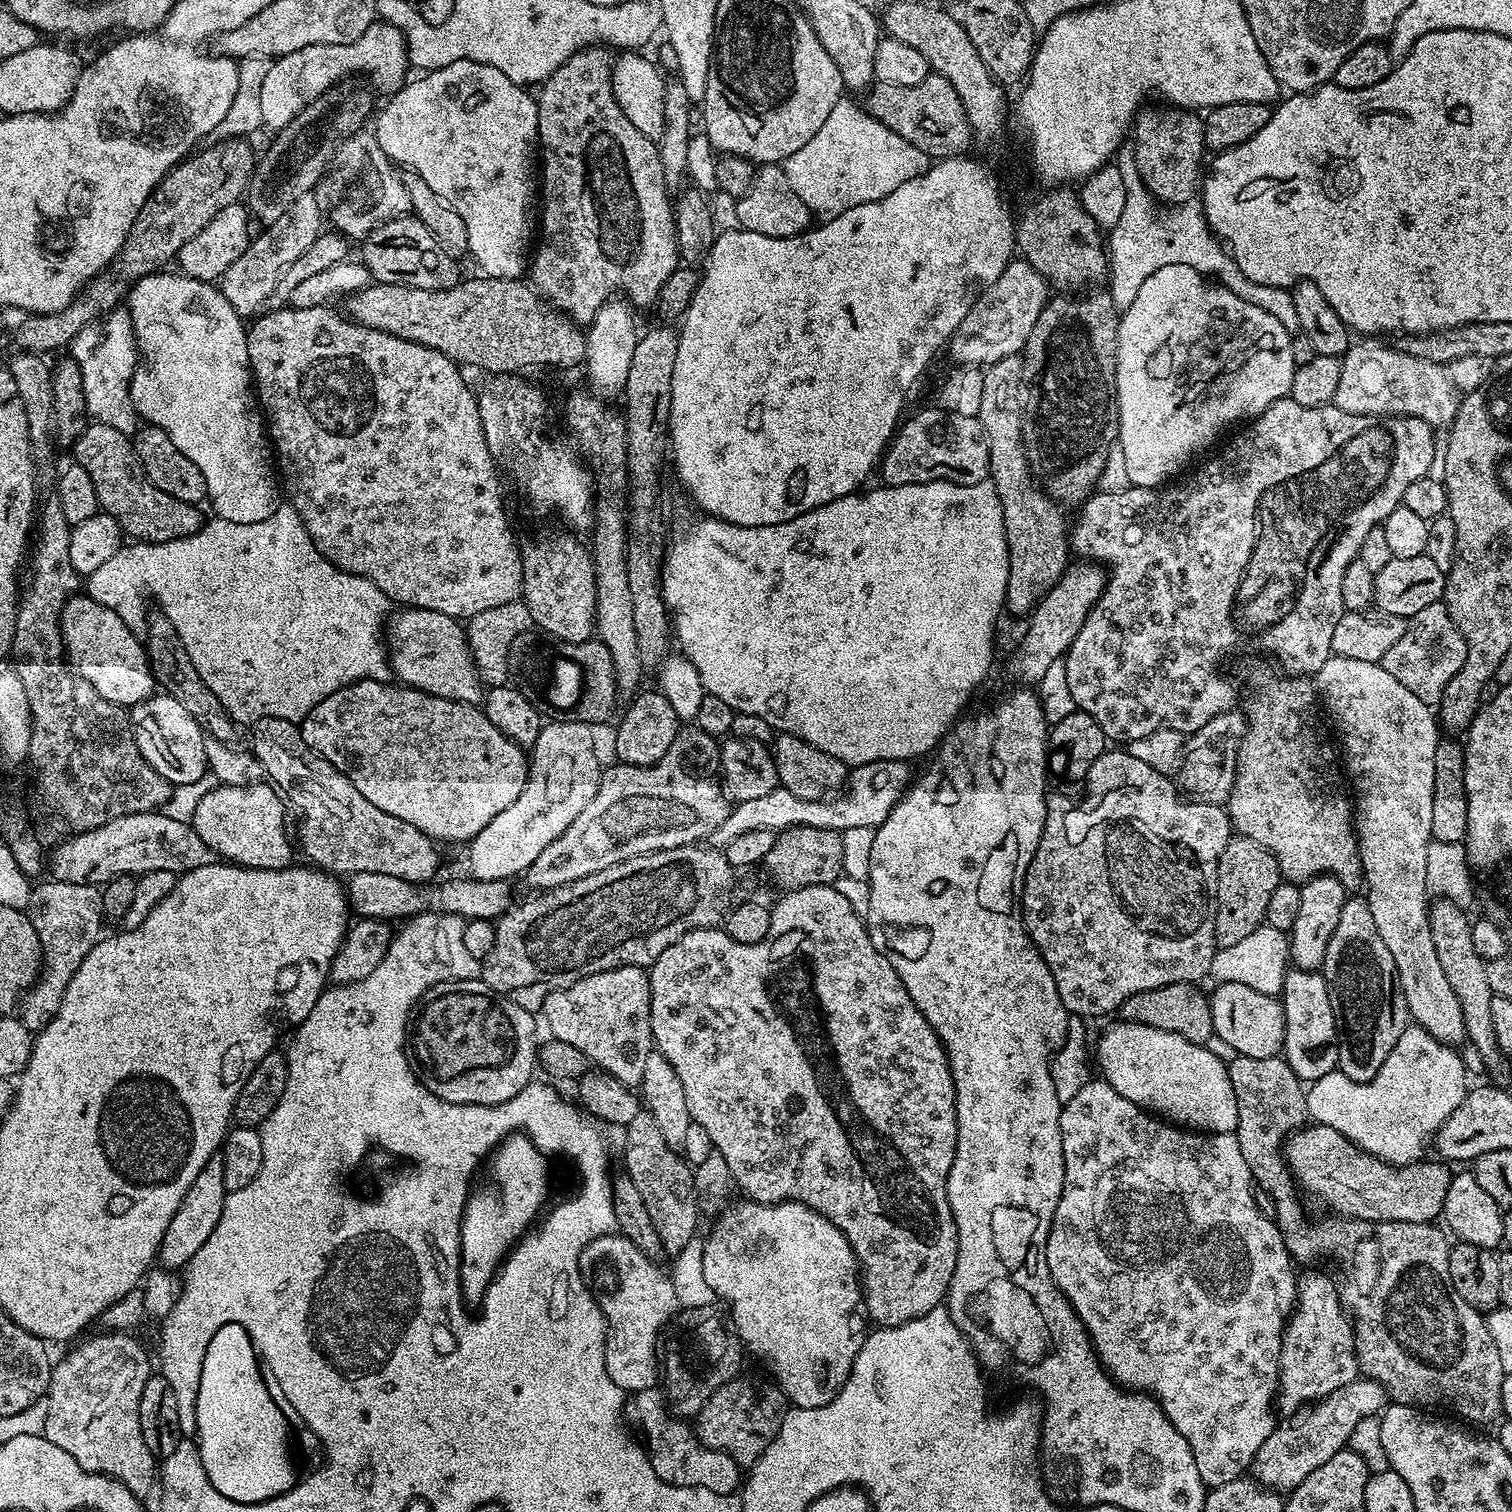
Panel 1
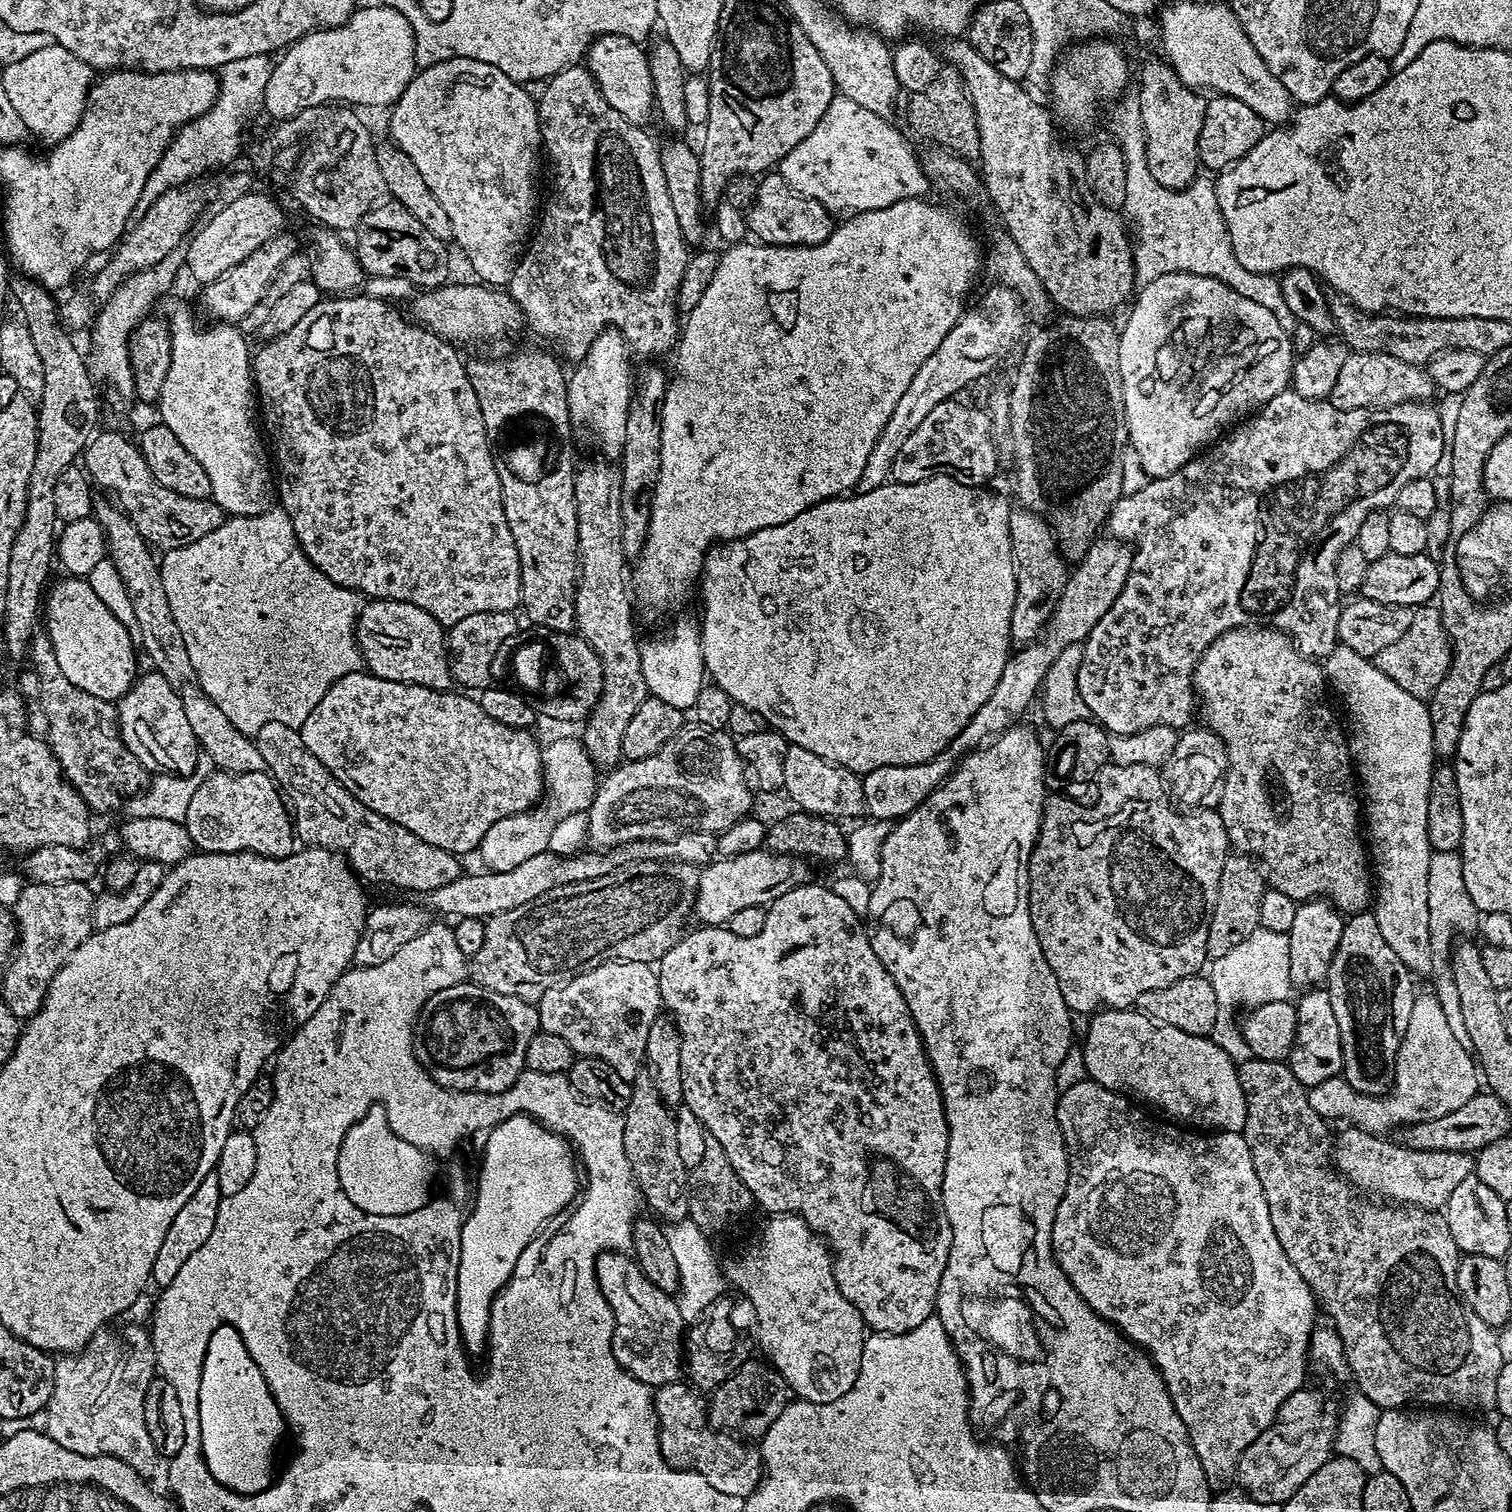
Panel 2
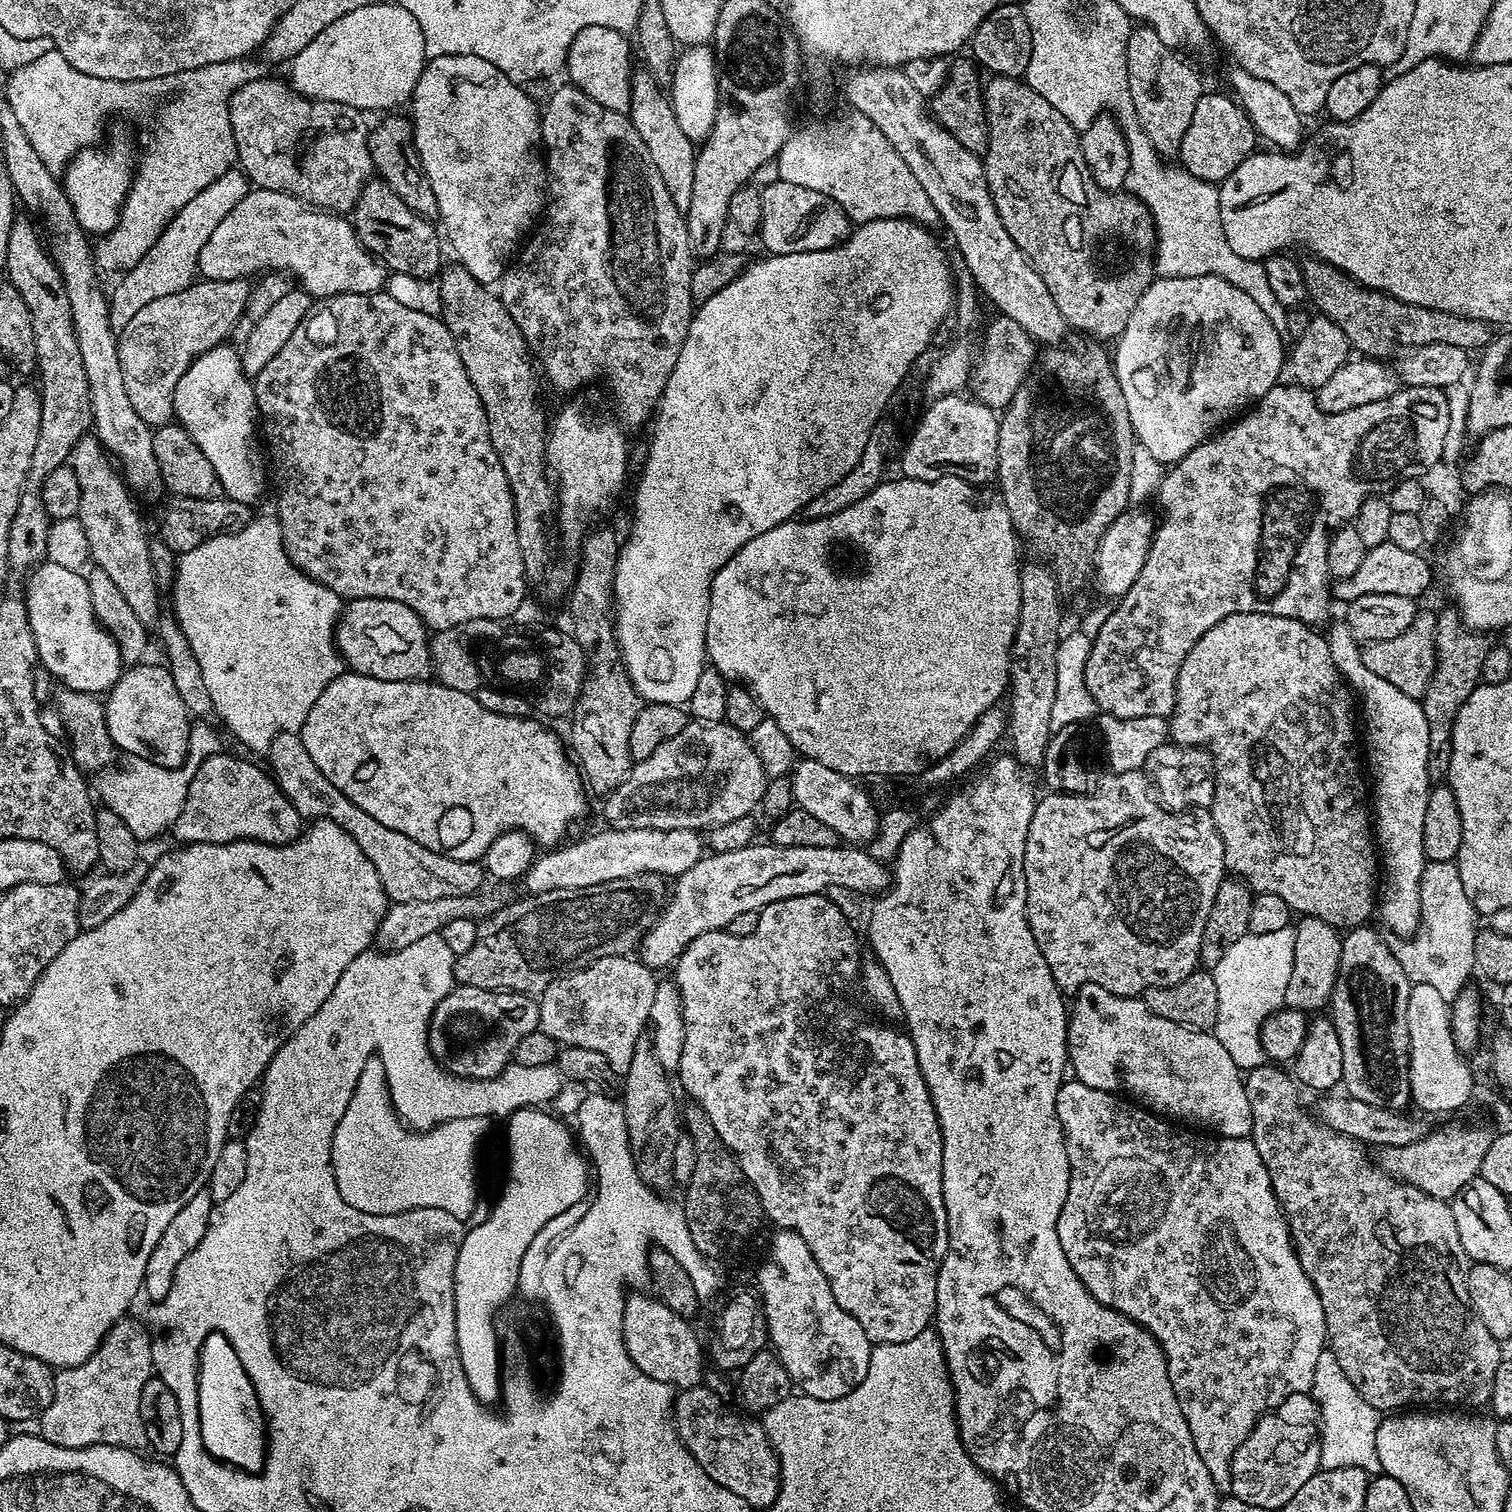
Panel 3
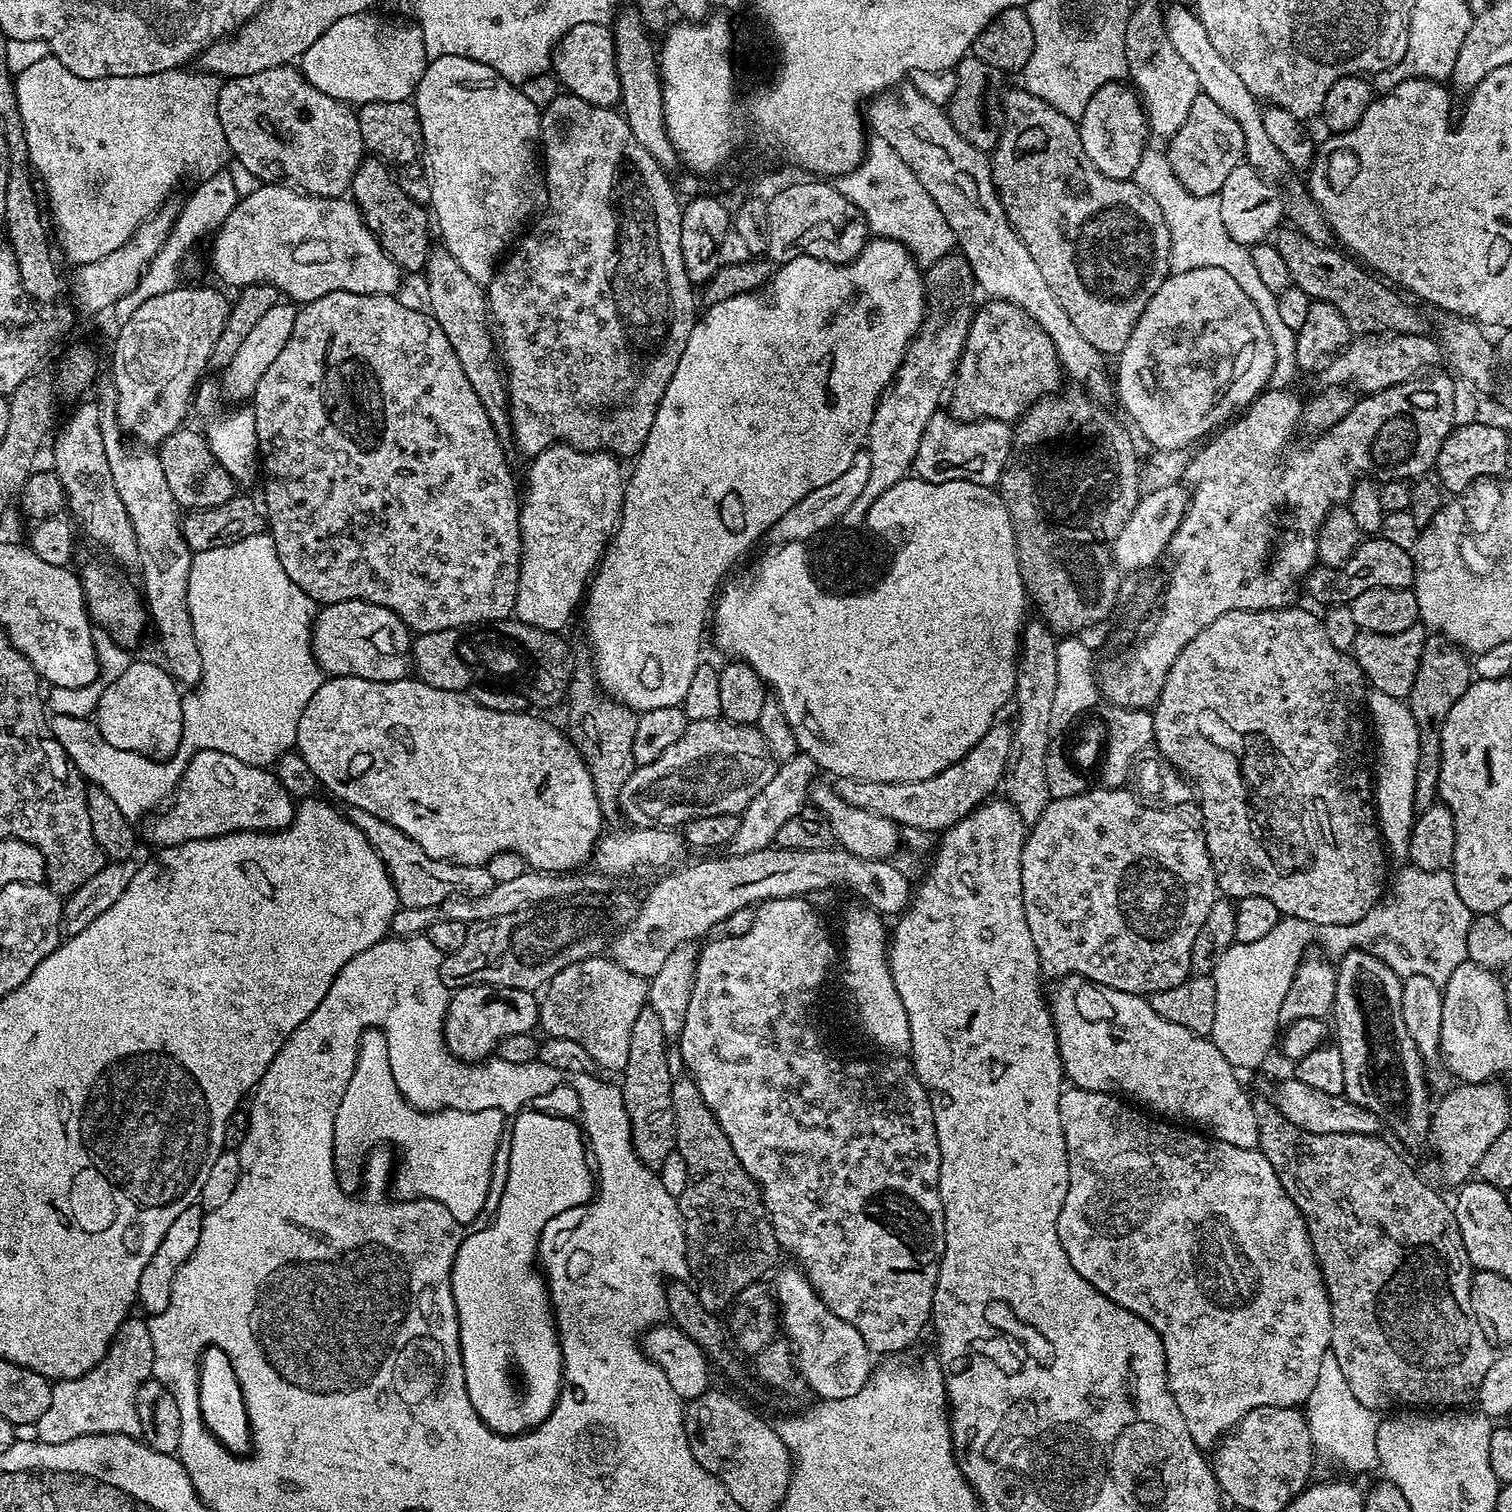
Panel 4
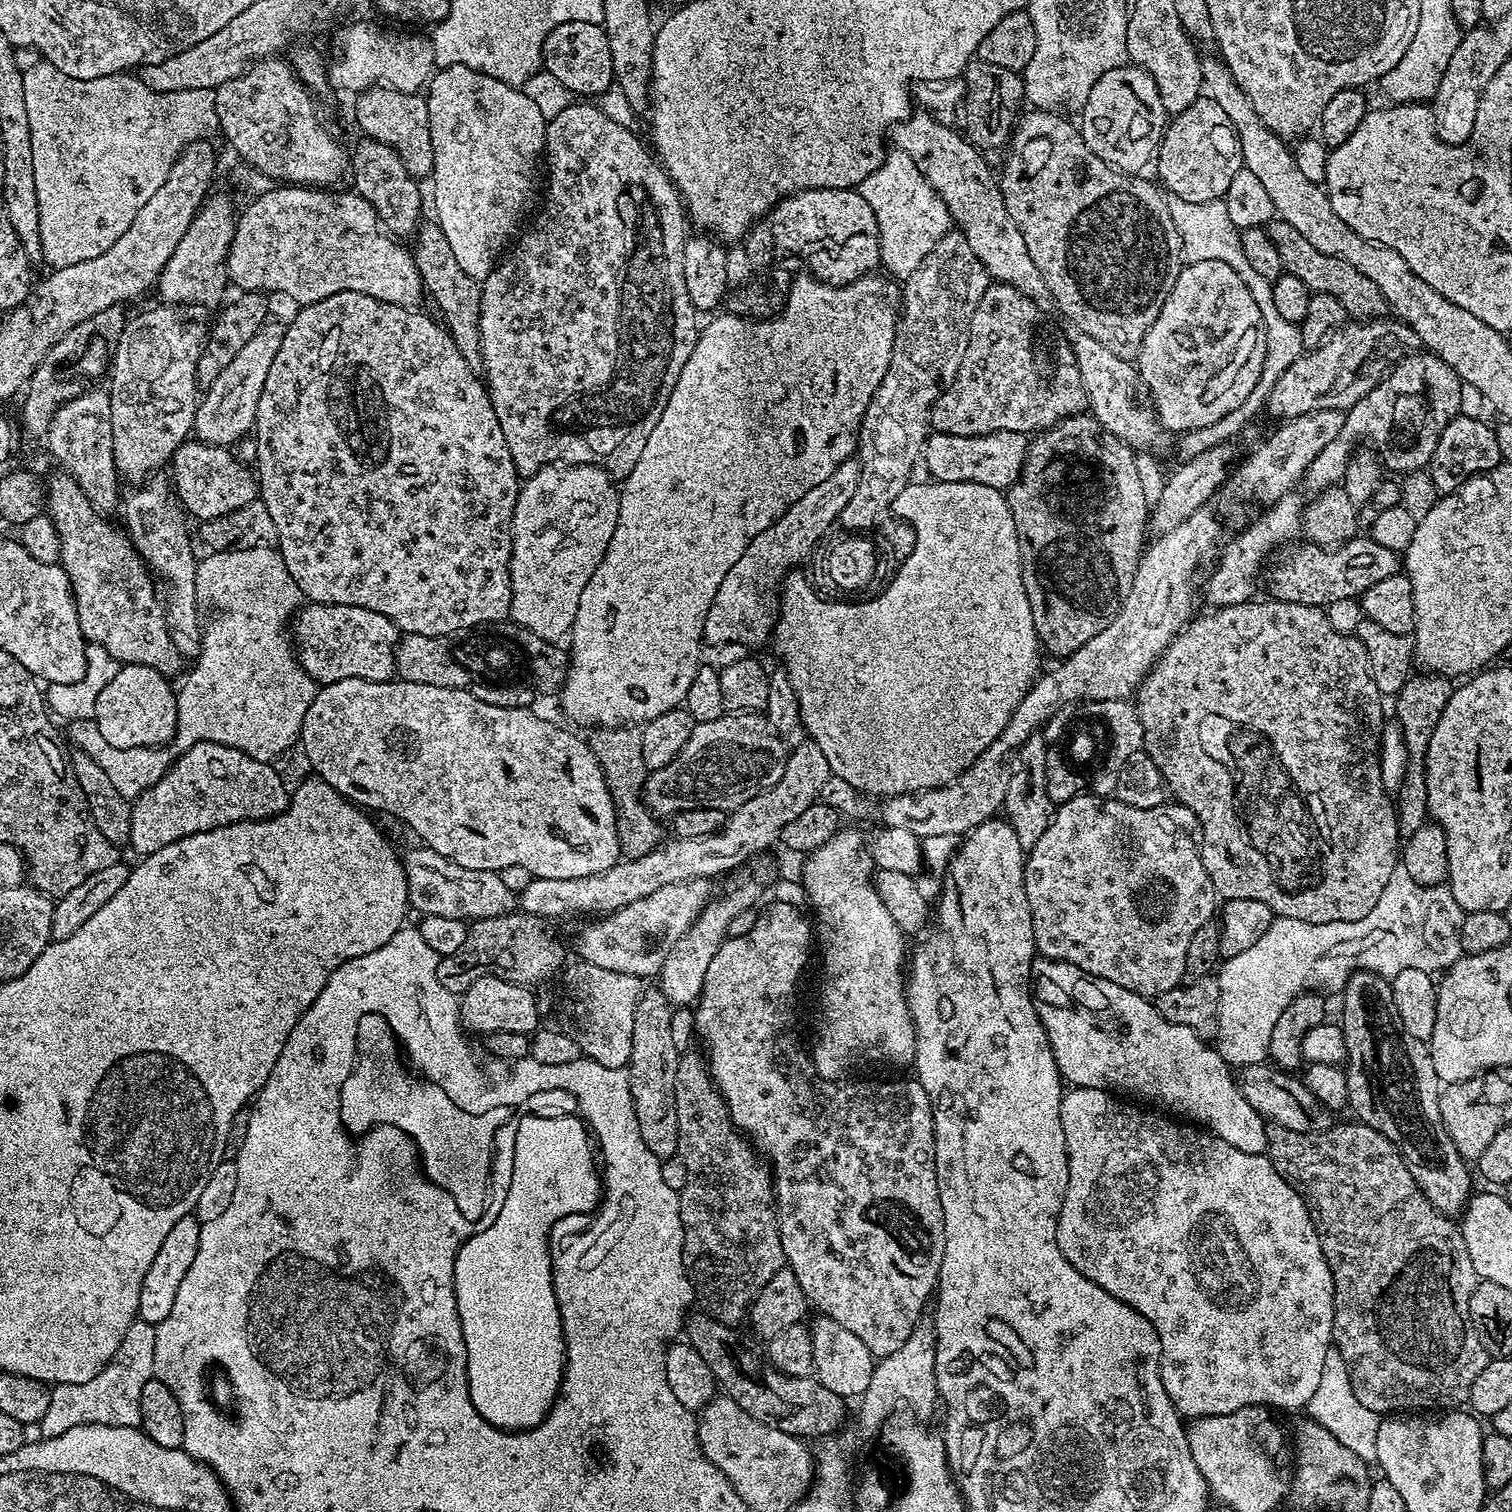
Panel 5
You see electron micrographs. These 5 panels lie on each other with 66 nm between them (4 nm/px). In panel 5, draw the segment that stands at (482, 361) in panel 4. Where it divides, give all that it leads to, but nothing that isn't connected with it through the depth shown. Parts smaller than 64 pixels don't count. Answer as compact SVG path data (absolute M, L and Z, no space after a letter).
M435 222L421 223L414 233L416 248L411 249L412 257L420 280L424 283L425 293L436 302L440 310L442 323L454 338L454 346L458 346L458 354L466 358L473 370L481 367L480 362L480 289L481 281L470 278L466 270L454 258L450 241L442 234L442 226Z

